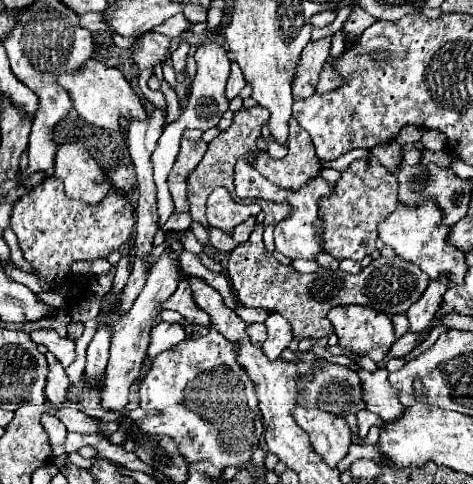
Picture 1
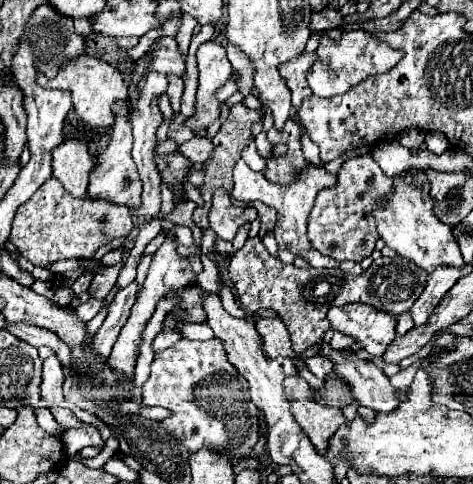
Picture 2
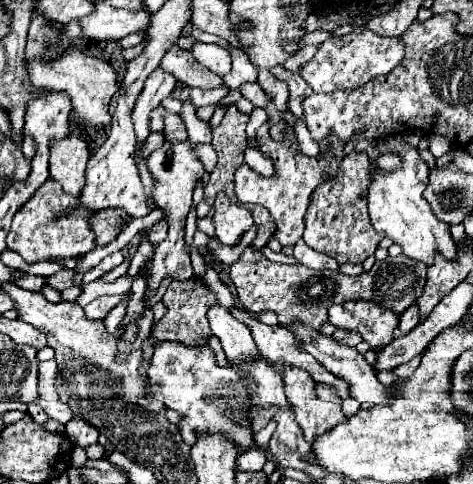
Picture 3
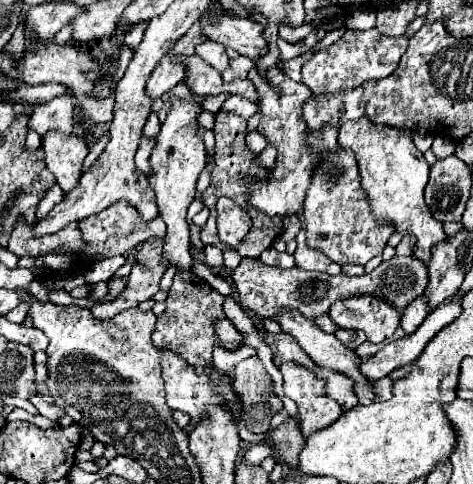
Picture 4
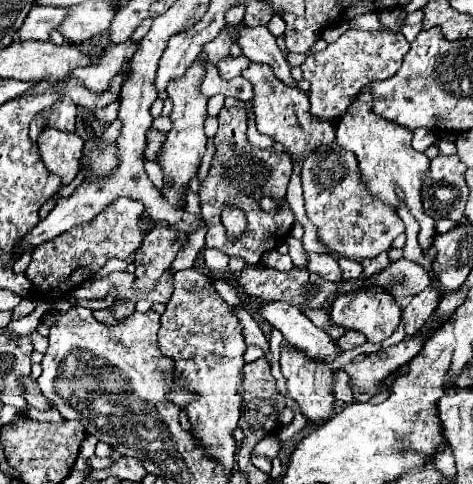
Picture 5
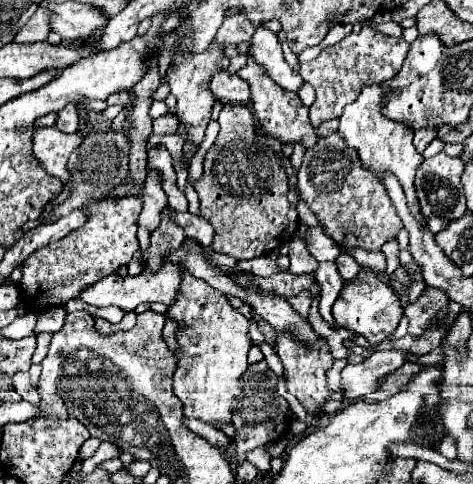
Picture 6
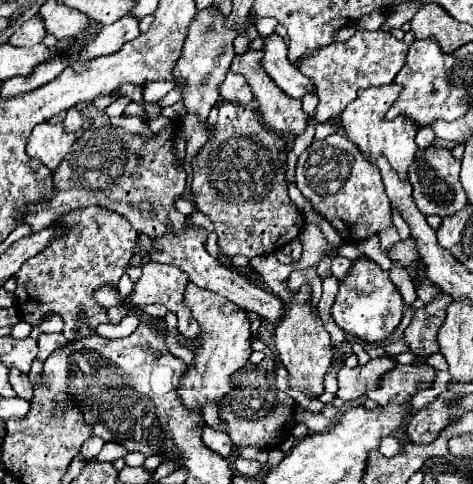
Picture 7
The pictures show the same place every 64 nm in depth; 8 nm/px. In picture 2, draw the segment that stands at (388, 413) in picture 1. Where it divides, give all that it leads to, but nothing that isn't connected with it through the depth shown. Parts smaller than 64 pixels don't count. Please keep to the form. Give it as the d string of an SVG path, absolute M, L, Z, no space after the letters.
M320 342L320 344L318 344L318 354L320 354L322 358L330 360L334 372L336 372L344 382L348 382L348 384L352 386L352 396L358 400L360 406L368 406L368 408L372 408L374 412L392 412L392 410L400 404L400 400L398 400L398 396L396 396L396 390L392 388L388 376L386 376L380 368L376 368L374 364L370 364L370 362L366 362L366 360L360 360L352 350L348 350L348 348L346 348L346 350L334 350L328 342Z

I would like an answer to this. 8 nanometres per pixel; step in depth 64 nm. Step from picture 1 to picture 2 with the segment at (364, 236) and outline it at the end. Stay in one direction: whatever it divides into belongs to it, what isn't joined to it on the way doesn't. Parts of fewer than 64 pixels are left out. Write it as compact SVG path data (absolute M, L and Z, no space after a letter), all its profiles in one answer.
M370 154L348 158L340 172L338 182L332 188L324 188L314 202L314 208L308 218L308 240L314 250L324 256L334 258L336 262L352 260L362 262L366 256L374 252L374 244L380 238L374 226L372 206L376 198L384 196L392 190L392 178L388 178Z

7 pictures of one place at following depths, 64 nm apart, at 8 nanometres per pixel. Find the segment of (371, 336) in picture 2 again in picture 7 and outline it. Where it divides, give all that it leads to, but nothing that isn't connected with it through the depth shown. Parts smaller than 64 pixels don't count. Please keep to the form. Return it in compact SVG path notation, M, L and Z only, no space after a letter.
M358 258L352 262L346 278L340 282L338 296L332 306L332 318L334 322L350 336L356 336L364 342L382 342L390 338L394 328L400 324L404 312L404 300L398 292L398 288L388 278L388 272L384 272L374 260L370 258Z

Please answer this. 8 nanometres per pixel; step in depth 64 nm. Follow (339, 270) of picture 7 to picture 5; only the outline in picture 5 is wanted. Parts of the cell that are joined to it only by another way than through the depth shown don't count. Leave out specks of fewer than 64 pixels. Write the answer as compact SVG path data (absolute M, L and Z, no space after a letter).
M338 258L338 264L342 268L342 278L344 280L356 280L362 276L362 264L352 260L352 258Z

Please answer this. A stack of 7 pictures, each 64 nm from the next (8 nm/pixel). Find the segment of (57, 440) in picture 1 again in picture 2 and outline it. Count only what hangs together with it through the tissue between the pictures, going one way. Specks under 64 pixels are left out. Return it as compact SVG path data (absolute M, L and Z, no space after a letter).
M34 408L34 412L36 412L36 422L38 422L38 426L60 439L62 436L62 428L60 428L60 424L54 420L50 410L48 410L48 408Z

